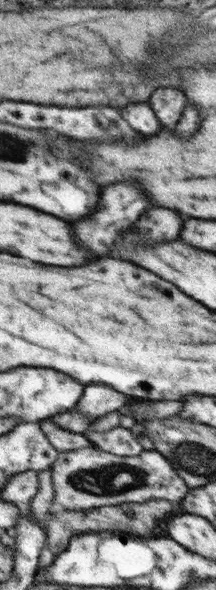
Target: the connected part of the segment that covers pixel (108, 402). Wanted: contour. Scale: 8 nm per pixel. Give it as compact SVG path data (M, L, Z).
M106 384L84 386L83 392L84 398L79 399L76 410L90 420L95 420L112 411L124 411L126 407L124 394L112 390L112 387L106 386Z

